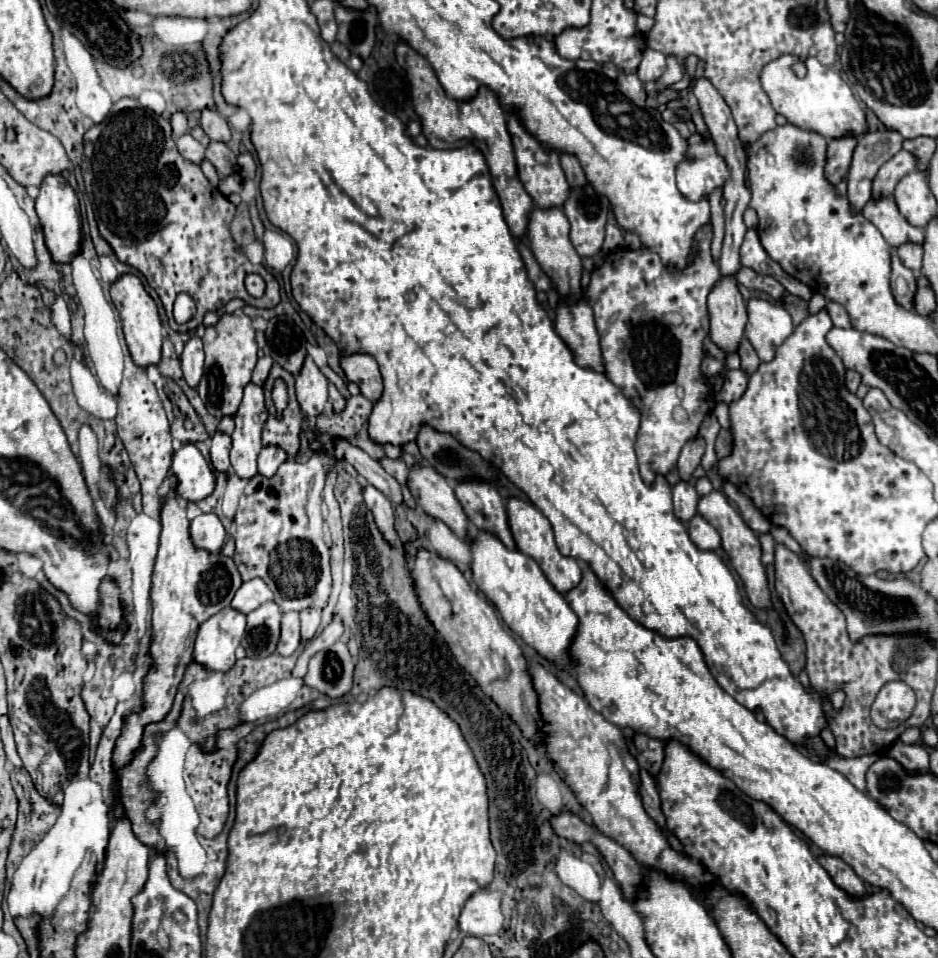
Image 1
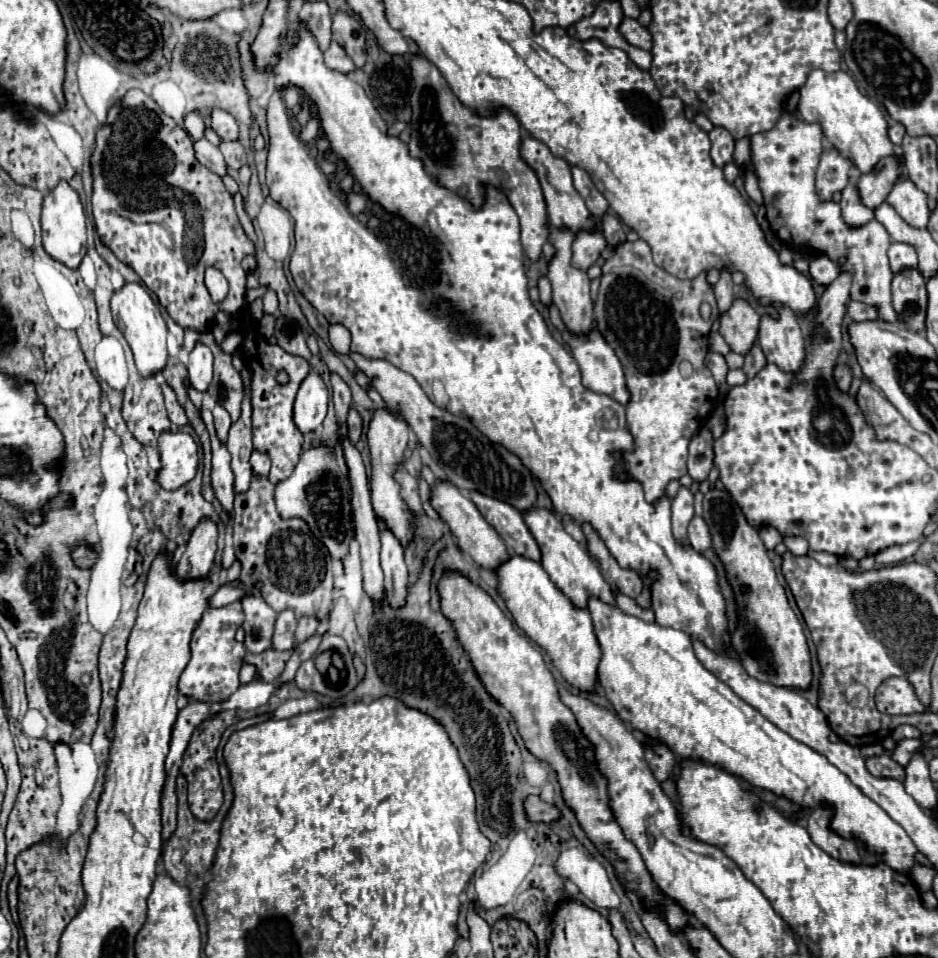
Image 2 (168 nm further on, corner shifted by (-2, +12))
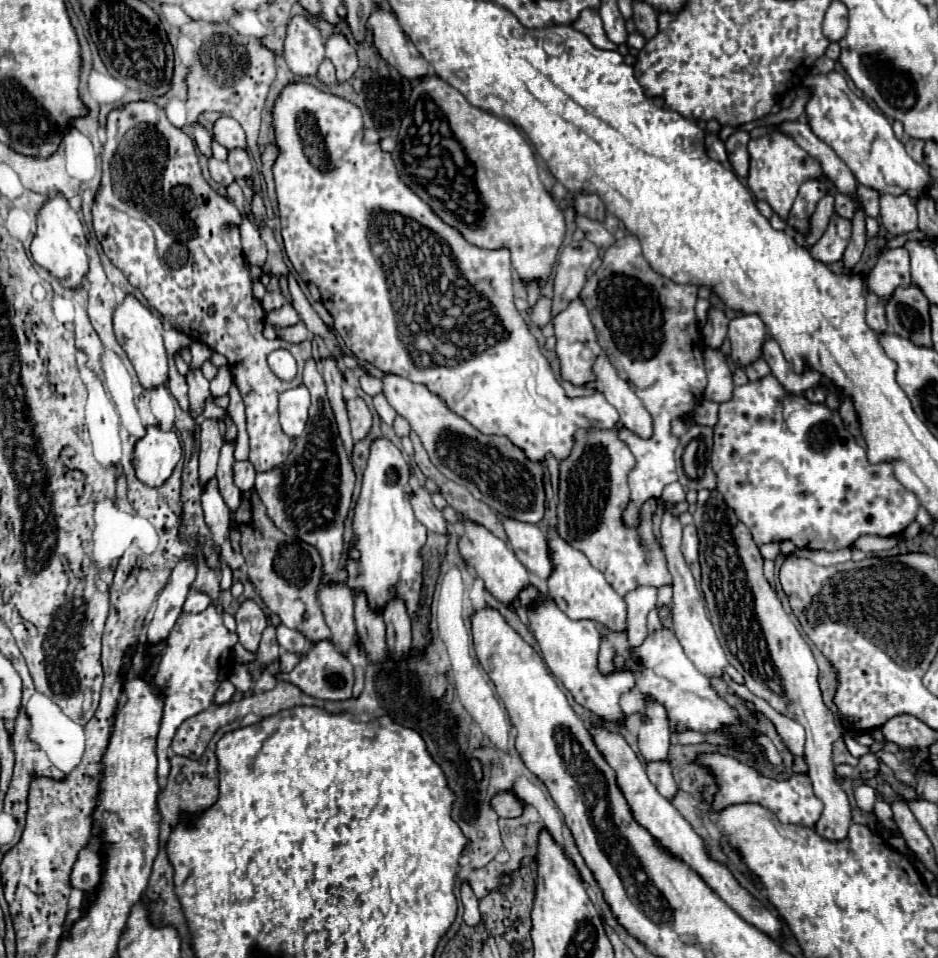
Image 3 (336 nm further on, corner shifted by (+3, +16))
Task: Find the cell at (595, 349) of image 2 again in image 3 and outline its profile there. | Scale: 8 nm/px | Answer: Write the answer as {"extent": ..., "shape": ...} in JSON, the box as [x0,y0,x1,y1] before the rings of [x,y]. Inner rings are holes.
{"extent":[585,354,651,436],"shape":[[[599,354],[599,358],[593,364],[593,374],[595,374],[595,380],[587,382],[585,388],[593,388],[601,392],[607,398],[607,402],[619,410],[621,424],[625,428],[631,428],[639,436],[651,436],[649,412],[643,408],[633,388],[619,378],[607,354]]]}

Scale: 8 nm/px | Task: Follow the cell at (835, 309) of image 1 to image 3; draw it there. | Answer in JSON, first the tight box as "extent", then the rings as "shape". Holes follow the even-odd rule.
{"extent":[865,292,887,334],"shape":[[[873,292],[867,294],[867,316],[865,318],[867,318],[869,328],[875,334],[887,330],[887,322],[885,322],[885,302],[877,294],[873,294]]]}

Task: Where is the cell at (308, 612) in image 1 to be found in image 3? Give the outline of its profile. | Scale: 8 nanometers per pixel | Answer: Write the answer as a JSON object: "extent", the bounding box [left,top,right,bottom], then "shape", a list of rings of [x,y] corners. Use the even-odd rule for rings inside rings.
{"extent":[277,624,309,652],"shape":[[[283,624],[277,626],[277,642],[289,650],[289,652],[305,652],[309,648],[309,640],[299,632],[299,630],[293,630],[293,628],[287,628]]]}

